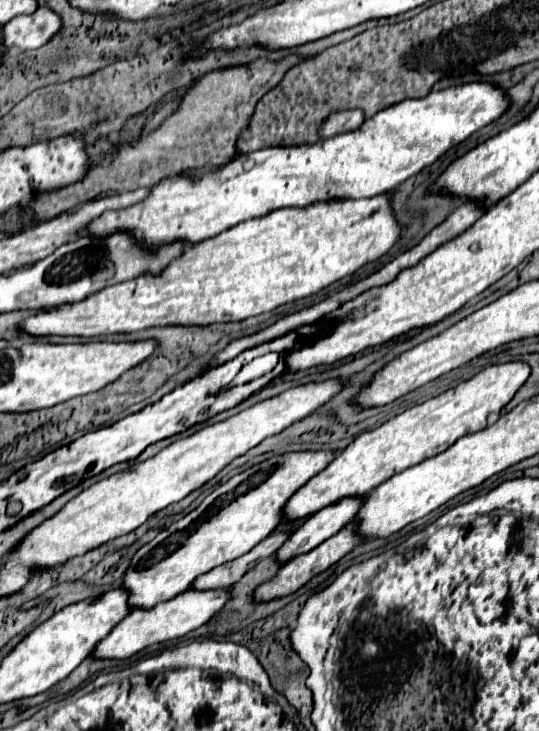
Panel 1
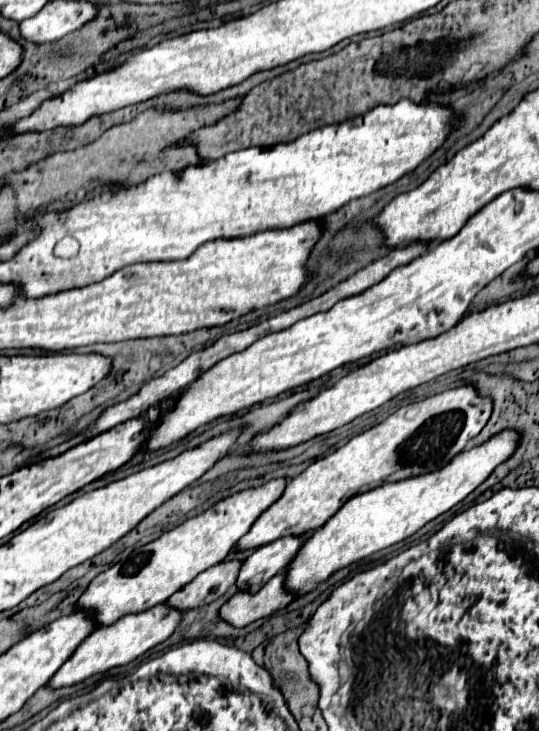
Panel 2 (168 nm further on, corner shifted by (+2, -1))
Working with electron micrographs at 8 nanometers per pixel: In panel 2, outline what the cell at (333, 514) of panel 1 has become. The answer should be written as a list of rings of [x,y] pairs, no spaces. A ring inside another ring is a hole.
[[[311,533],[297,537],[281,537],[265,547],[255,549],[255,553],[243,561],[237,587],[241,591],[259,591],[273,575],[281,573],[295,559],[297,551],[305,545],[309,535]]]

